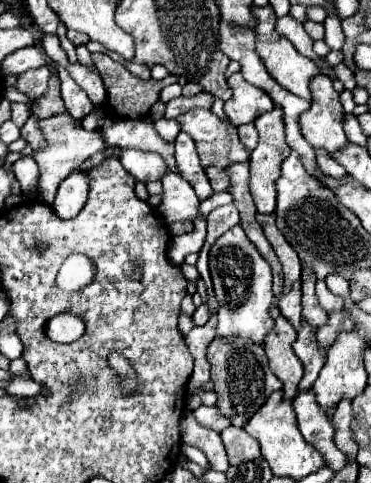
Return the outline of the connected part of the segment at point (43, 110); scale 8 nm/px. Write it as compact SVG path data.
M57 73L51 75L51 81L49 81L49 93L41 99L37 99L31 107L31 113L39 119L43 117L53 117L53 115L61 115L61 113L67 113L67 107L61 99L61 91L59 91L59 77Z

